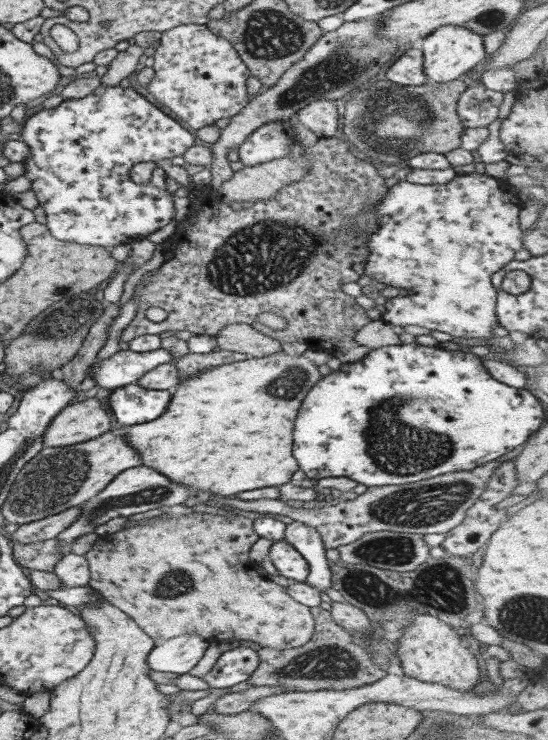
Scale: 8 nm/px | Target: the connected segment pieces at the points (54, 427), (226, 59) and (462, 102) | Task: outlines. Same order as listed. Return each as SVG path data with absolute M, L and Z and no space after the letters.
M106 396L102 397L102 400L91 397L68 405L58 412L50 421L47 430L43 432L43 445L52 448L72 446L102 436L105 432L110 431L110 426L112 426L112 416Z
M181 24L161 32L160 44L153 57L154 78L146 85L147 89L156 96L156 100L174 110L178 118L182 118L196 131L204 126L214 125L222 118L230 119L238 111L242 111L250 100L246 91L246 80L249 76L247 67L236 49L225 38L214 34L207 25Z
M480 82L479 84L471 84L460 96L458 102L457 113L460 116L460 121L465 128L480 128L488 127L498 118L498 109L504 100L504 94L498 93L488 88L485 88Z

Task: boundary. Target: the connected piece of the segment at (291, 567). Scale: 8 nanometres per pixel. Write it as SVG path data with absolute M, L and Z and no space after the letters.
M275 541L269 552L269 560L277 570L277 574L288 579L304 583L309 574L309 566L300 552L297 552L289 542Z

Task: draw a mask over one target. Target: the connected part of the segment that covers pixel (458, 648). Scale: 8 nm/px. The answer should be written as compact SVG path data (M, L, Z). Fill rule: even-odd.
M426 614L413 617L411 622L412 625L403 629L403 635L397 641L397 660L405 669L405 676L462 692L472 692L476 684L480 683L479 660L475 651L470 651L460 643L461 631L450 627L445 618L442 622Z

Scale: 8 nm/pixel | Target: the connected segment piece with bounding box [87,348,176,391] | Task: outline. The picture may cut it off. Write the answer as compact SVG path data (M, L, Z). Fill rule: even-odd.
M163 348L150 352L118 351L107 359L97 359L87 370L96 384L105 391L136 383L144 374L164 363L176 360L174 354Z

